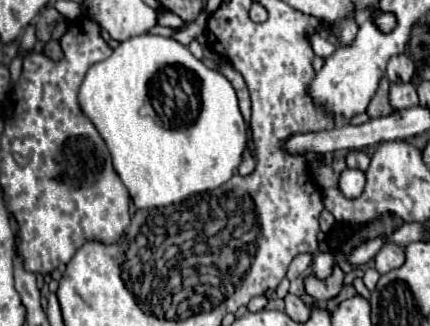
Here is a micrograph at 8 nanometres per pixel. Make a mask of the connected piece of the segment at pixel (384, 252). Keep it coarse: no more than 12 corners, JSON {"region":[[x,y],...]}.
{"region":[[386,241],[374,255],[384,275],[404,263],[404,249]]}

